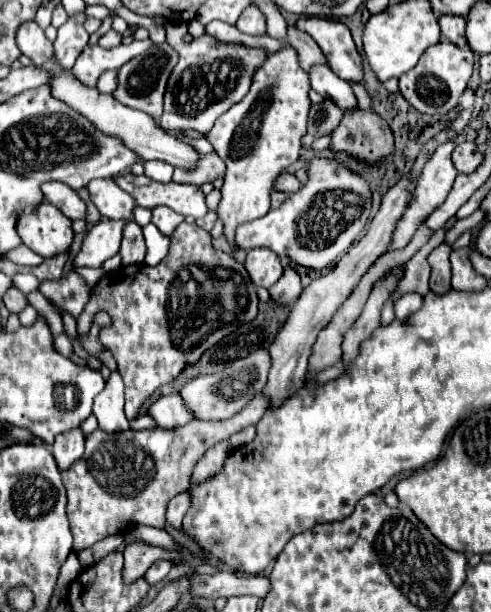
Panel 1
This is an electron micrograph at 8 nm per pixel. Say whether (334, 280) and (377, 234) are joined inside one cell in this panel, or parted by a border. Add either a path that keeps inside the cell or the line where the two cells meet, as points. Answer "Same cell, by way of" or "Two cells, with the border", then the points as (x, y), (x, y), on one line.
Same cell, by way of (356, 258)

